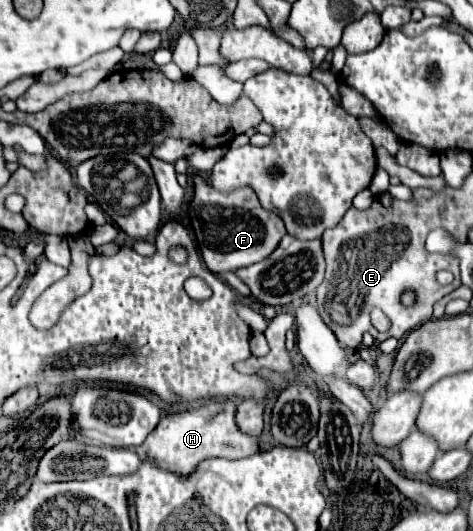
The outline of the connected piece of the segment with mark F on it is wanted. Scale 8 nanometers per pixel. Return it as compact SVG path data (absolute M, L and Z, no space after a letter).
M200 173L194 175L194 197L188 203L186 213L200 247L200 257L216 275L266 259L286 235L282 219L276 213L262 209L256 193L250 187L234 189L232 193L224 195L216 191Z

